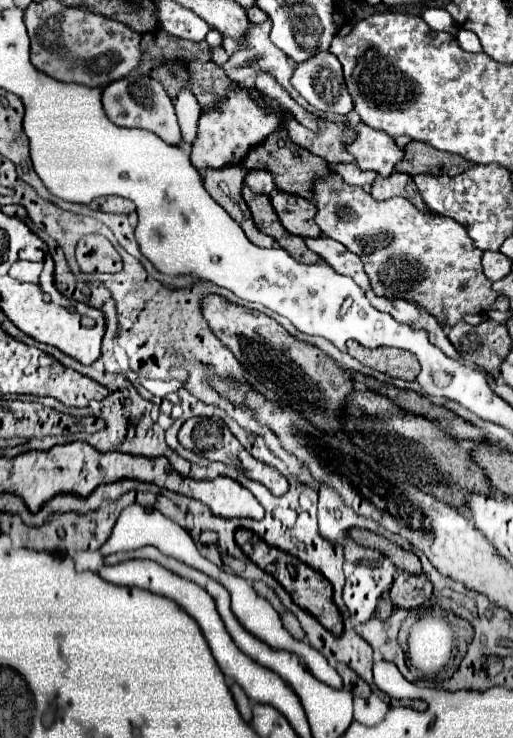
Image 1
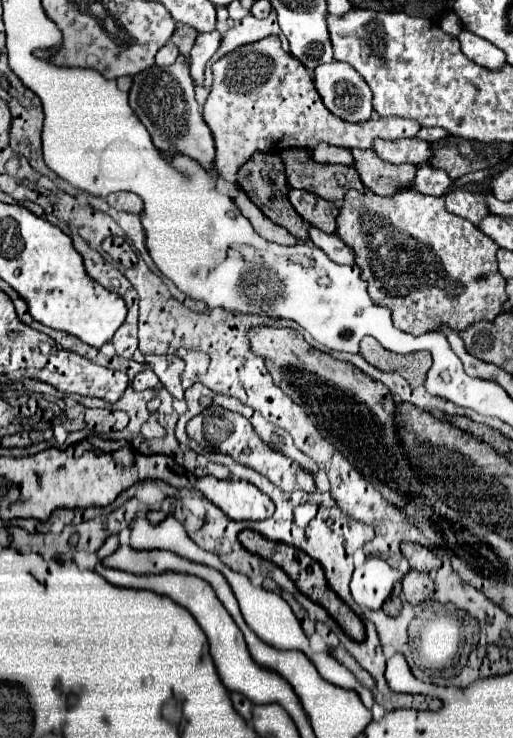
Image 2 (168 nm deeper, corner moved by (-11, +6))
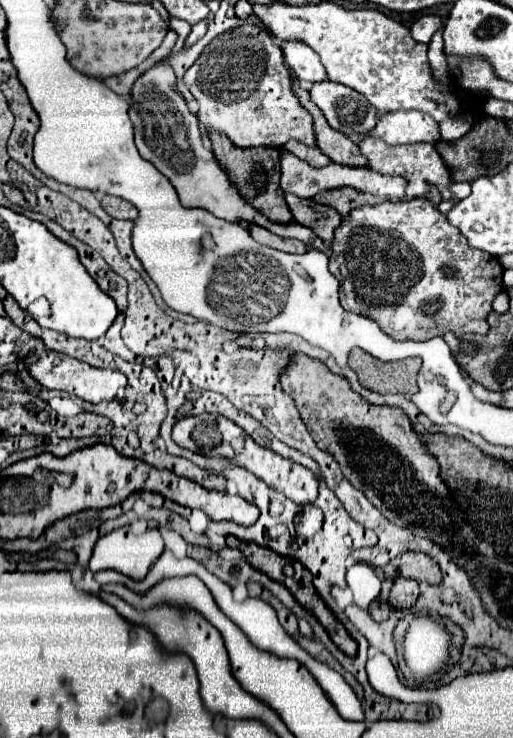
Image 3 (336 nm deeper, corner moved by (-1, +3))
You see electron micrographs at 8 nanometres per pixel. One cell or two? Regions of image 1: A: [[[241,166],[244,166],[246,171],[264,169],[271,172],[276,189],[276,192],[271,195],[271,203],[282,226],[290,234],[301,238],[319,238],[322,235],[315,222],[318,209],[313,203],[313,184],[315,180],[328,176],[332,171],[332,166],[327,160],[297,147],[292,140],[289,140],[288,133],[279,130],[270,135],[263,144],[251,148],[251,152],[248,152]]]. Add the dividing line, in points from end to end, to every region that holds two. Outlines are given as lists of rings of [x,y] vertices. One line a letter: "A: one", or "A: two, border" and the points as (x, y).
A: two, border (276, 191), (286, 191), (312, 201)

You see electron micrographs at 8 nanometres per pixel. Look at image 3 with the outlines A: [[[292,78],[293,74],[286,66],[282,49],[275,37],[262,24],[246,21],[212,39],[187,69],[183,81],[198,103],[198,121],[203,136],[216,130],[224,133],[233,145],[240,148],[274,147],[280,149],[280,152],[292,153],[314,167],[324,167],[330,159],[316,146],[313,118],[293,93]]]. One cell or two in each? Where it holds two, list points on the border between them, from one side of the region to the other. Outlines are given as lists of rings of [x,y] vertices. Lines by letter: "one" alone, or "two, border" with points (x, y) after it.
A: two, border (315, 146), (304, 144), (295, 139), (289, 139), (279, 148)

